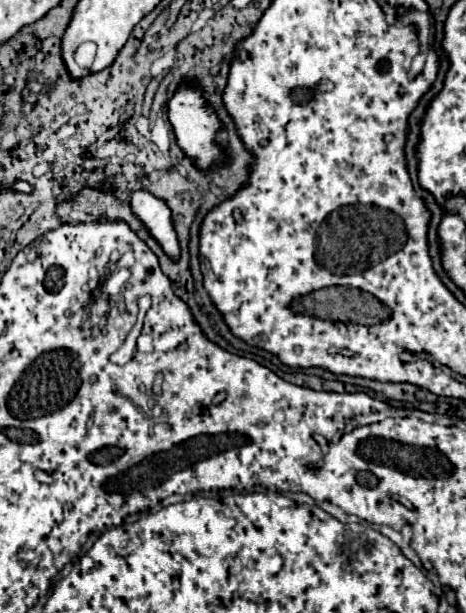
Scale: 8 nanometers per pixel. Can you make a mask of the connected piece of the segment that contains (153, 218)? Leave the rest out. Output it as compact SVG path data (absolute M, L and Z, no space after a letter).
M145 191L133 193L131 207L133 207L135 215L145 223L149 233L159 241L163 251L169 257L177 259L179 257L179 241L177 241L177 233L173 229L169 207L161 199L157 199Z

